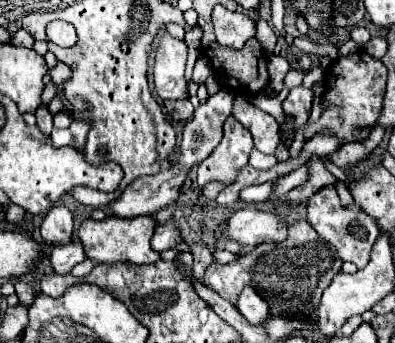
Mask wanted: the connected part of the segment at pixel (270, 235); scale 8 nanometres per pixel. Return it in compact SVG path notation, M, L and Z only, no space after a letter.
M245 207L235 211L219 231L241 247L255 247L259 243L277 243L285 239L285 221L273 213Z

